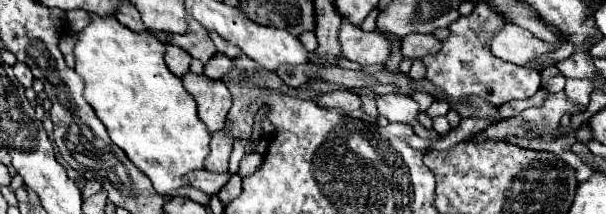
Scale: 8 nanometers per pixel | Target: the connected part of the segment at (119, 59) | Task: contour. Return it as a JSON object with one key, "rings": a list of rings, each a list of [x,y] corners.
{"rings":[[[92,16],[92,22],[78,34],[74,56],[76,72],[86,84],[86,100],[94,106],[96,116],[110,134],[110,140],[122,148],[130,162],[152,180],[154,190],[170,198],[178,188],[190,186],[184,176],[194,170],[204,170],[204,160],[210,152],[210,132],[196,116],[194,98],[182,88],[180,78],[174,76],[164,64],[164,44],[156,36],[130,32],[114,16]]]}

